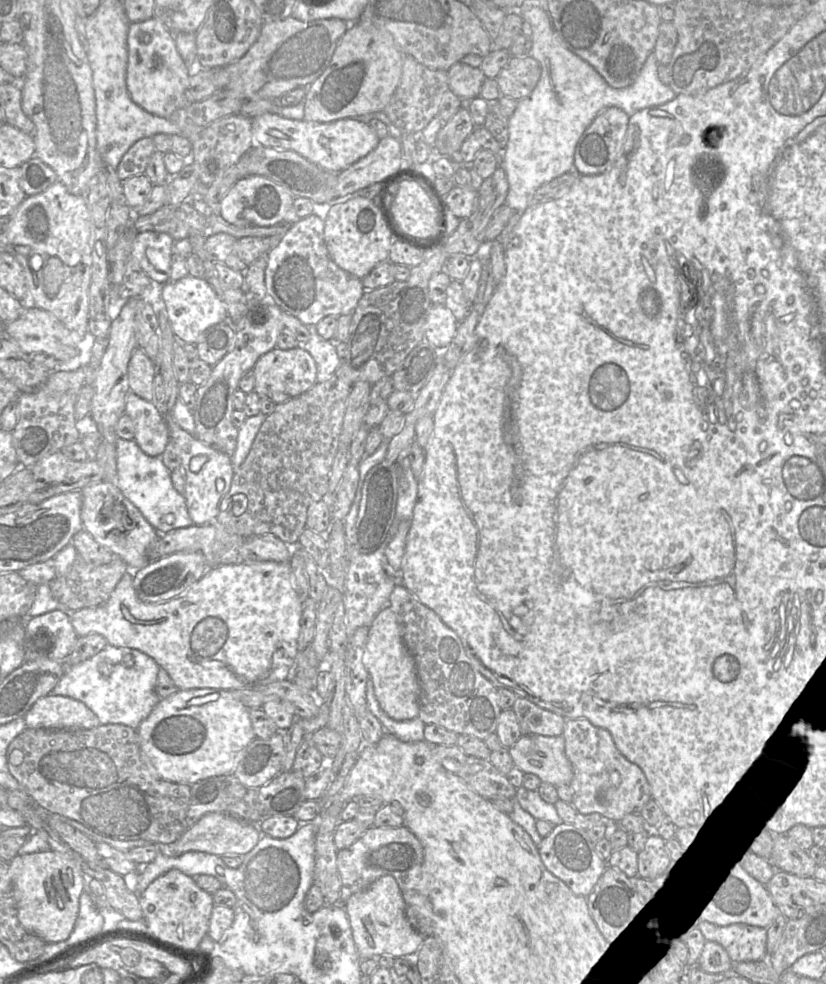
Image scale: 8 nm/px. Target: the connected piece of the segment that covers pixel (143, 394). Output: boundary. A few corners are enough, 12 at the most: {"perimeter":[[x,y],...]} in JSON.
{"perimeter":[[137,347],[128,363],[130,391],[153,401],[154,360]]}

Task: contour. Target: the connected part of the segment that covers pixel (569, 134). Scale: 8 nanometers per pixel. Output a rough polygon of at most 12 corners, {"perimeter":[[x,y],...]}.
{"perimeter":[[531,6],[542,72],[508,119],[499,157],[511,232],[538,187],[573,170],[599,112],[631,116],[676,96],[649,54],[609,86]]}

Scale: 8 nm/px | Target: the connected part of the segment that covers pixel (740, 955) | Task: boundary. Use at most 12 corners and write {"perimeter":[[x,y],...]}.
{"perimeter":[[692,923],[700,943],[721,945],[733,963],[766,958],[766,928]]}

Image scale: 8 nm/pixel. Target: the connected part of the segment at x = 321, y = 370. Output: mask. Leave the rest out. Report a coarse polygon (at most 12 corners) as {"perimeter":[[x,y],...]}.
{"perimeter":[[316,325],[297,347],[311,354],[317,383],[332,376],[342,361],[334,341],[322,338]]}

